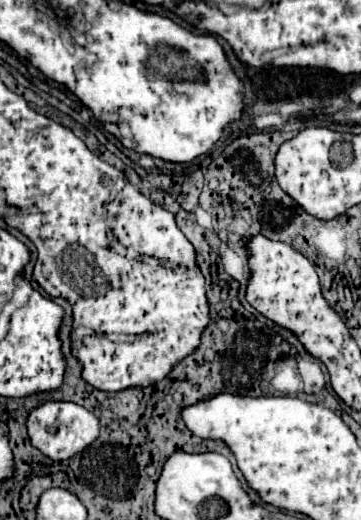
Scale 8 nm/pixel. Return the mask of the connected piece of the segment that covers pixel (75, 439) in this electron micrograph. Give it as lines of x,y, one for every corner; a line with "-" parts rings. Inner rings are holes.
45,402
37,406
29,418
27,418
27,436
31,444
41,450
51,460
67,460
73,454
81,452
85,446
89,446
99,436
99,422
97,418
87,412
85,408
79,408
71,402
-
43,416
59,418
59,420
43,420

